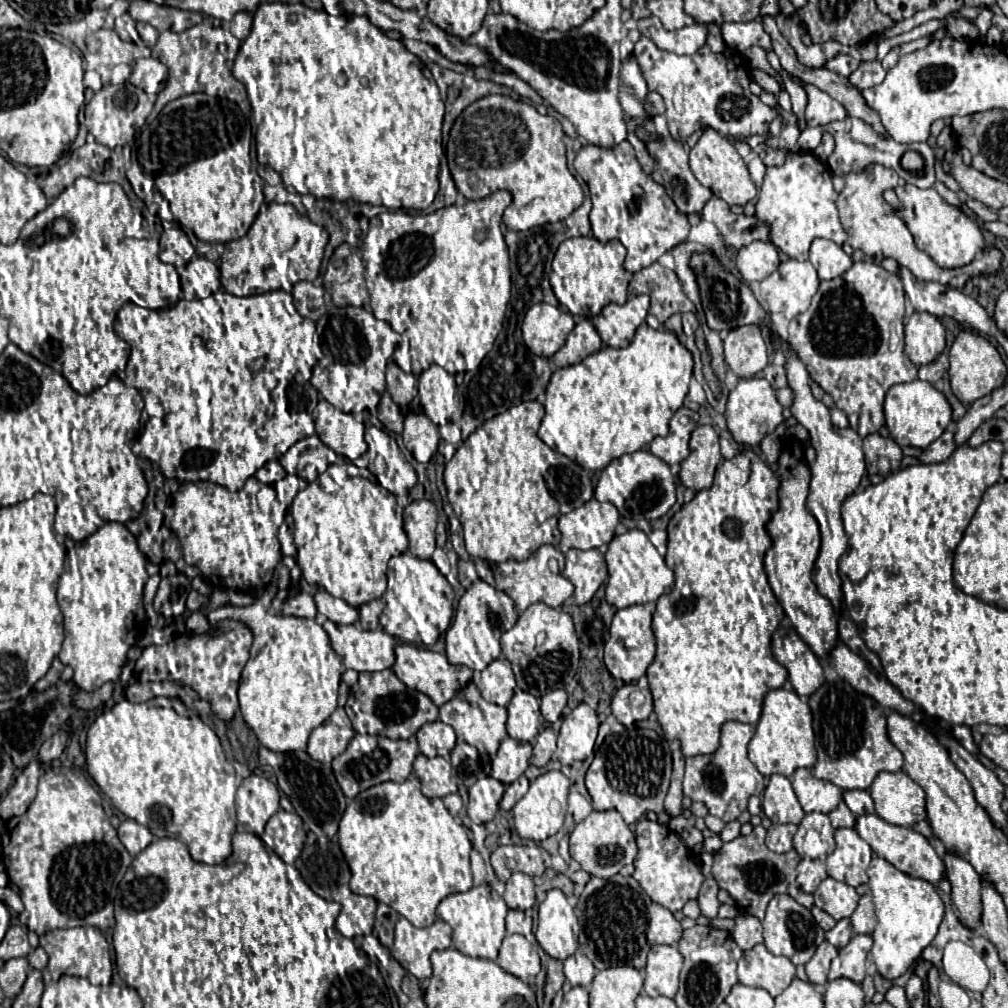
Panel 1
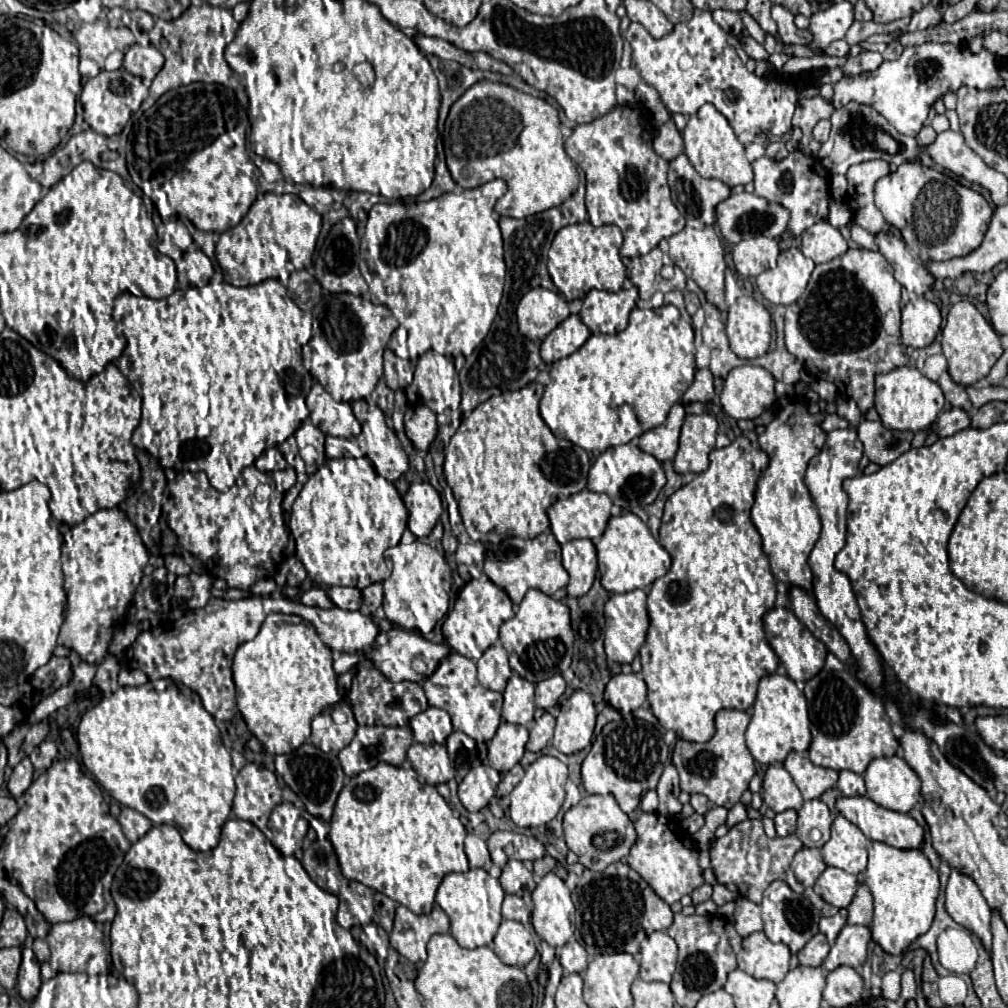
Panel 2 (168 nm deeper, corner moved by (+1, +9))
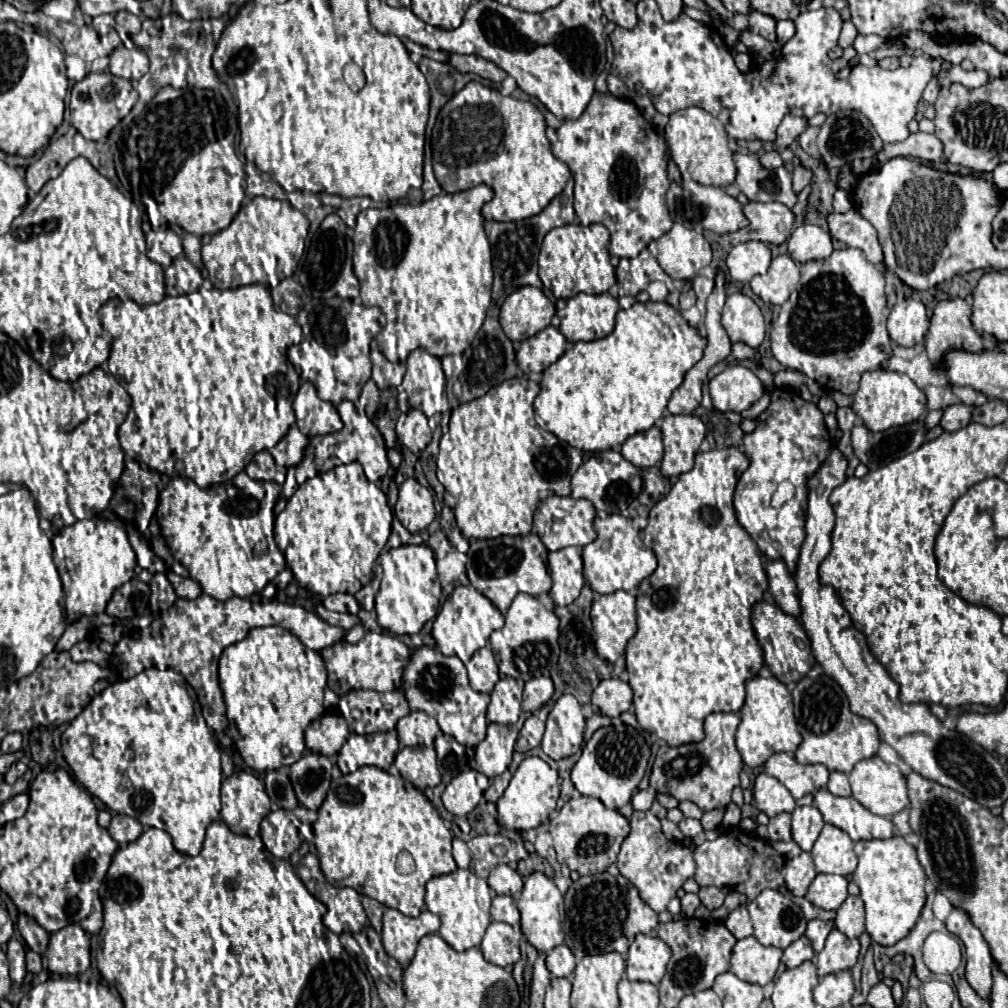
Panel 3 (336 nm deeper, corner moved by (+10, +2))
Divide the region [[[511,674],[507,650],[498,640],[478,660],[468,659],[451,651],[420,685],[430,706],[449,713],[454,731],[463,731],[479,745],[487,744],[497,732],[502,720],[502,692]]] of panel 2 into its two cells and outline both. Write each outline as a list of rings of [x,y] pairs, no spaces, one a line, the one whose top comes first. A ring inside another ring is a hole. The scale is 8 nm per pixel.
[[[499,640],[485,650],[484,655],[476,660],[478,681],[482,687],[491,691],[503,692],[507,680],[511,678],[508,653]]]
[[[450,652],[441,660],[437,669],[420,684],[427,701],[432,707],[438,707],[449,713],[454,731],[463,731],[475,740],[476,744],[487,744],[493,739],[502,720],[502,692],[482,687],[478,681],[476,660],[463,657],[460,653]]]

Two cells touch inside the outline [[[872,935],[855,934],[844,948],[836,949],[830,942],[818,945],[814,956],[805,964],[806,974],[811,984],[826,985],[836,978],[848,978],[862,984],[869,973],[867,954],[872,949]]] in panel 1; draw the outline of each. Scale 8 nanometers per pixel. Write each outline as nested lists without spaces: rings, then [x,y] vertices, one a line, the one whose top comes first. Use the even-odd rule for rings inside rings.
[[[855,934],[848,945],[838,949],[838,956],[831,962],[828,980],[848,978],[856,984],[862,984],[869,973],[866,964],[869,966],[867,954],[872,949],[872,943],[872,935]]]
[[[823,941],[818,945],[814,956],[805,964],[806,974],[811,984],[826,985],[828,974],[831,968],[831,962],[838,956],[838,949],[832,946],[830,942]]]

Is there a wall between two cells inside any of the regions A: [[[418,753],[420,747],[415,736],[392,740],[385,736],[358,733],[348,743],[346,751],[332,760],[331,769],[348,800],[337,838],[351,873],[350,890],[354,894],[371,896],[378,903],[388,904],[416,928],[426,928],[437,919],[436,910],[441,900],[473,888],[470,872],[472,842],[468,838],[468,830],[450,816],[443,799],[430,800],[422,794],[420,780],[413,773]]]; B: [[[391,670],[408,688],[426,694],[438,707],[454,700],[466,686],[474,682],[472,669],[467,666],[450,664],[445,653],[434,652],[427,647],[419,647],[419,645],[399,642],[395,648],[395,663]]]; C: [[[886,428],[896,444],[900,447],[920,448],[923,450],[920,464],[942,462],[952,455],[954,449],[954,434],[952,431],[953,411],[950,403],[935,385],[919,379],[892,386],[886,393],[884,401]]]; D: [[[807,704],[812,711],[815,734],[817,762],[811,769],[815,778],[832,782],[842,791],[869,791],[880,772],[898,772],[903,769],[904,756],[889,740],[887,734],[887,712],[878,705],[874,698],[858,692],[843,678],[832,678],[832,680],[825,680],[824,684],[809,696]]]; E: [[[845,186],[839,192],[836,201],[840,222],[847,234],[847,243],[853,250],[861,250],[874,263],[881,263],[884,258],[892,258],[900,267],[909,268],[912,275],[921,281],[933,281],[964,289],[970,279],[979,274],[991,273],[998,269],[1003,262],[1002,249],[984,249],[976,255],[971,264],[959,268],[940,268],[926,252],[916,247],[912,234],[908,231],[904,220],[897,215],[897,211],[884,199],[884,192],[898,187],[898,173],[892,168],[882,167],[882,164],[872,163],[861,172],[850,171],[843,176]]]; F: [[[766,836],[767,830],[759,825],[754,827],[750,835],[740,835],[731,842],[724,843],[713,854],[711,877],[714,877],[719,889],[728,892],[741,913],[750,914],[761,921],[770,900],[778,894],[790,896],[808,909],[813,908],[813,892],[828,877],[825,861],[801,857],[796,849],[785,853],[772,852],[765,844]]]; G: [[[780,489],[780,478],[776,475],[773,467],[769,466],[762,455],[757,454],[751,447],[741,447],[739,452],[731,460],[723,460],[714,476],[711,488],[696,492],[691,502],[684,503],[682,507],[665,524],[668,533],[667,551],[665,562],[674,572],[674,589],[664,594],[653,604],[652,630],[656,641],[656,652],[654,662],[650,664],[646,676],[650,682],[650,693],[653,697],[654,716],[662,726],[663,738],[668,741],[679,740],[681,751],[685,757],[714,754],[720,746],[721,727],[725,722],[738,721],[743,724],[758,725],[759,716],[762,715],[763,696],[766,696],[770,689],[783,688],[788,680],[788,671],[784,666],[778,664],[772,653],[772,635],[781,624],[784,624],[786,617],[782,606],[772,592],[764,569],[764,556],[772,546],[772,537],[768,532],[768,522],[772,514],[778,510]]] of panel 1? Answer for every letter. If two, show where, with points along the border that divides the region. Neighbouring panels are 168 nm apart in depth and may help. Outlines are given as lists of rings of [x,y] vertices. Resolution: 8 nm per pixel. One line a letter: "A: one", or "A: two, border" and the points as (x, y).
A: two, border (413, 774), (399, 782), (388, 780), (374, 784), (360, 791), (348, 801)
B: one
C: two, border (950, 428), (947, 428), (923, 450)
D: one
E: one
F: two, border (801, 857), (795, 868), (796, 883), (803, 891), (812, 894)
G: one

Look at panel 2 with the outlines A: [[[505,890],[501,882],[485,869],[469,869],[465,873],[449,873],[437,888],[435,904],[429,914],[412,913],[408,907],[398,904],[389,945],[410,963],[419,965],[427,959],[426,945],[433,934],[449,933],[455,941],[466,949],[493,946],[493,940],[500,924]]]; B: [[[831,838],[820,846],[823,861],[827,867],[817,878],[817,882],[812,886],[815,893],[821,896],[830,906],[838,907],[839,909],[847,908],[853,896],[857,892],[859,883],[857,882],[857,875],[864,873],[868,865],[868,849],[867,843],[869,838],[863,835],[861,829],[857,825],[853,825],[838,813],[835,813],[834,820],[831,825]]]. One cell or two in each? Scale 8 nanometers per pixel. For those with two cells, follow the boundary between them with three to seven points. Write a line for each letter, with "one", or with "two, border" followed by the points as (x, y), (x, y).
A: two, border (435, 903), (448, 916), (448, 932)
B: two, border (827, 866), (842, 868), (856, 875)

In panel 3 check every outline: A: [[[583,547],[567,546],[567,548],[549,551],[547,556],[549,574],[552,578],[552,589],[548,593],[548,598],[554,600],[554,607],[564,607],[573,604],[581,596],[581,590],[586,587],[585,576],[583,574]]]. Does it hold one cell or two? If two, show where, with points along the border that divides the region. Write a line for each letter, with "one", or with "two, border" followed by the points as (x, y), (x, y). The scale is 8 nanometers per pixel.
A: one

